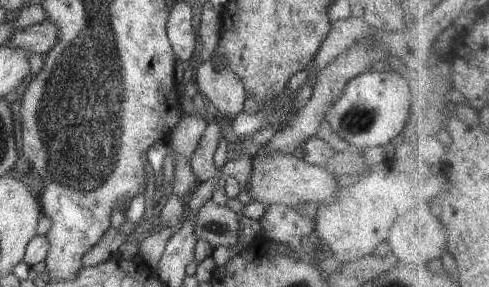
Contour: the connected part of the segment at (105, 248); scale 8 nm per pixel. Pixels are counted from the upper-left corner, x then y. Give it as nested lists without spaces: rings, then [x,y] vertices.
[[[125,219],[119,229],[109,225],[99,241],[88,249],[82,257],[82,265],[93,267],[104,262],[110,255],[118,253],[118,247],[124,242],[124,238],[137,226]]]

